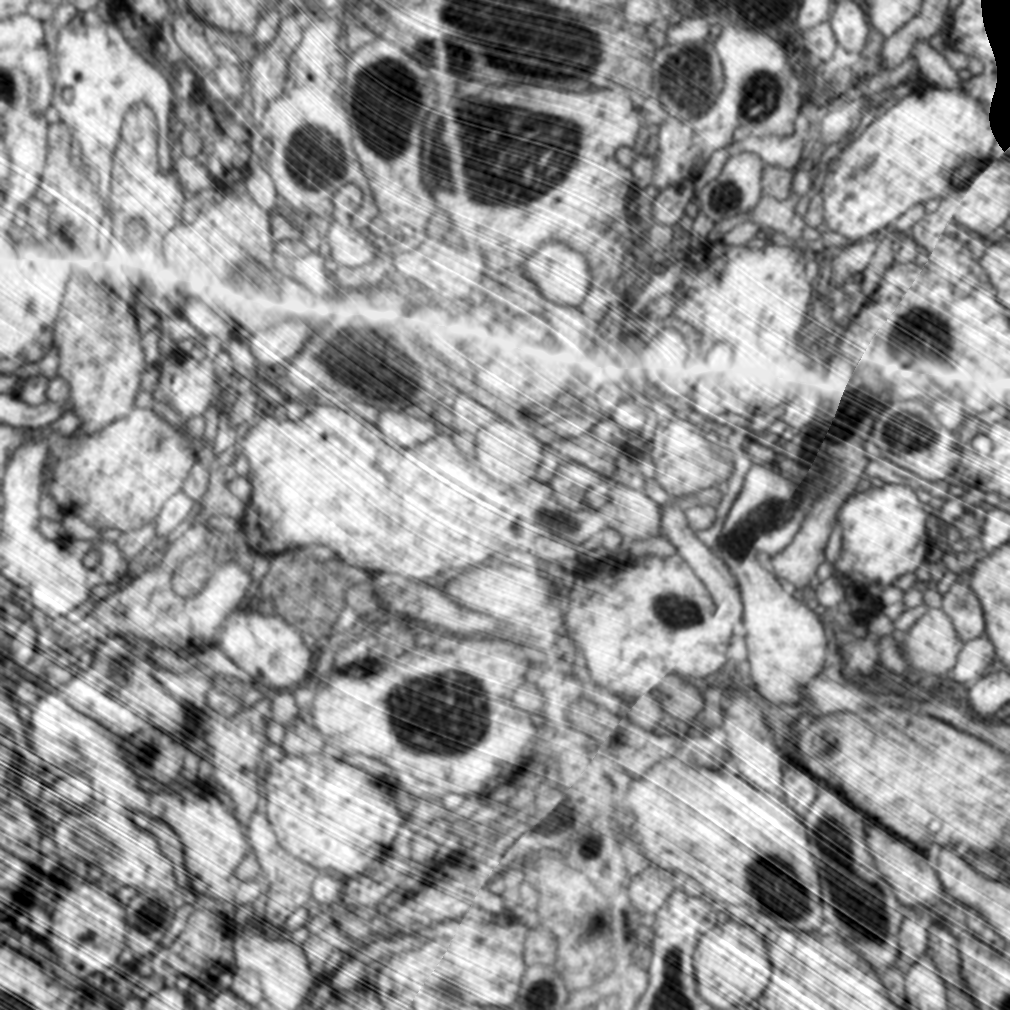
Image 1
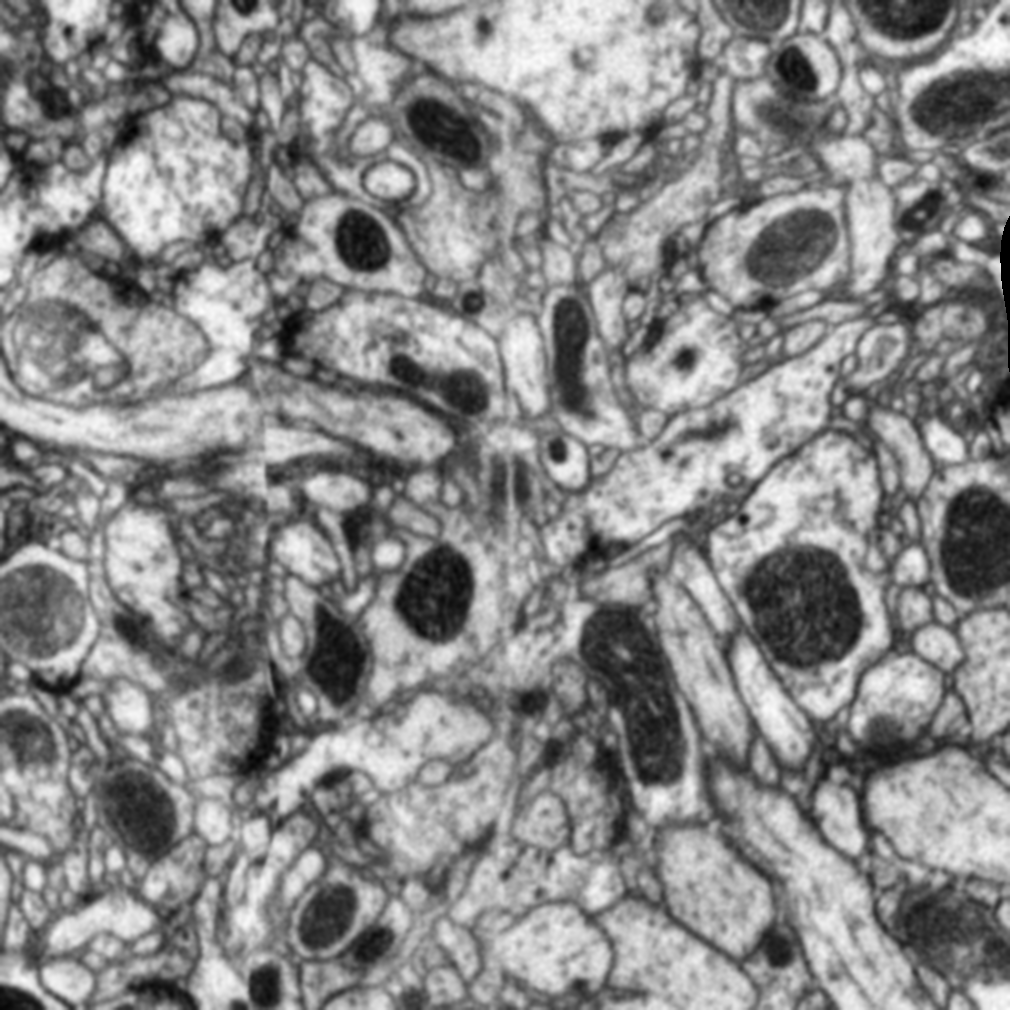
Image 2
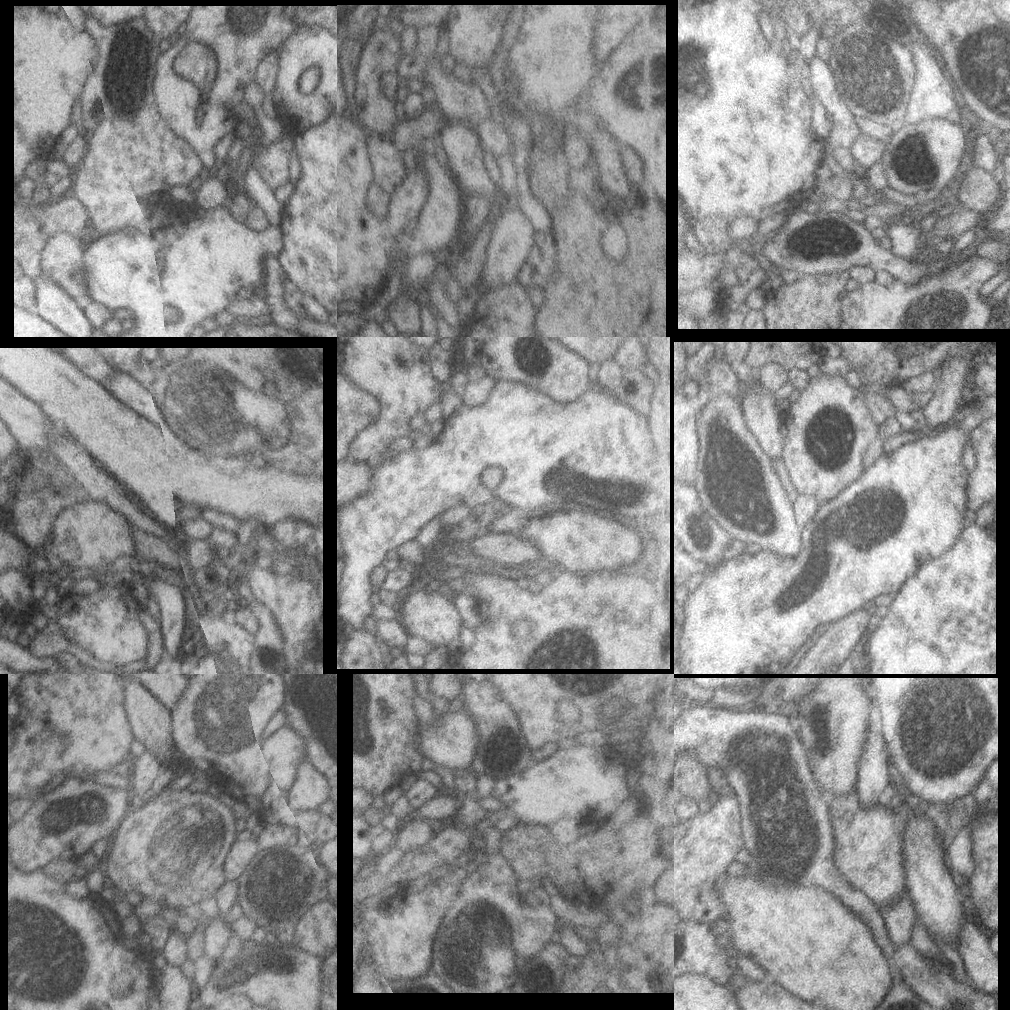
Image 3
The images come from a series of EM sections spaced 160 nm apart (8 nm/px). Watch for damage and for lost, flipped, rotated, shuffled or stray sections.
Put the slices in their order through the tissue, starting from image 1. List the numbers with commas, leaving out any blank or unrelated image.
1, 3, 2

